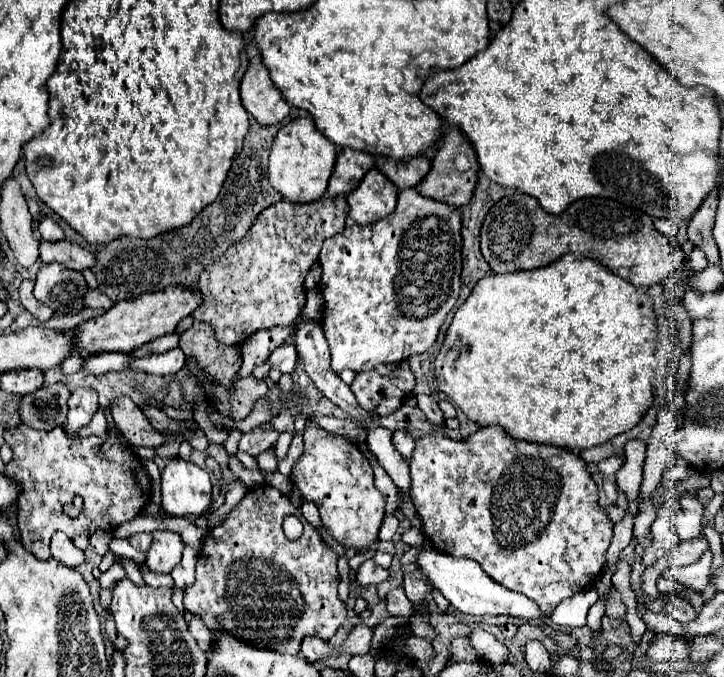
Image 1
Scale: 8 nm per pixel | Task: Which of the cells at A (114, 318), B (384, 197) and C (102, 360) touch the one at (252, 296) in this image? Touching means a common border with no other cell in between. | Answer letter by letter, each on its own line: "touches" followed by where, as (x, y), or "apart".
A: touches (202, 300)
B: touches (347, 204)
C: apart

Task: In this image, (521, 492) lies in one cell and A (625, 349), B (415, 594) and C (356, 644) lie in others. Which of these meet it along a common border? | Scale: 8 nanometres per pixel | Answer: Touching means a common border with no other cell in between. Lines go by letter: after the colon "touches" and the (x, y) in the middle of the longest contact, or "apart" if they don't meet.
A: touches (527, 441)
B: touches (431, 542)
C: apart

